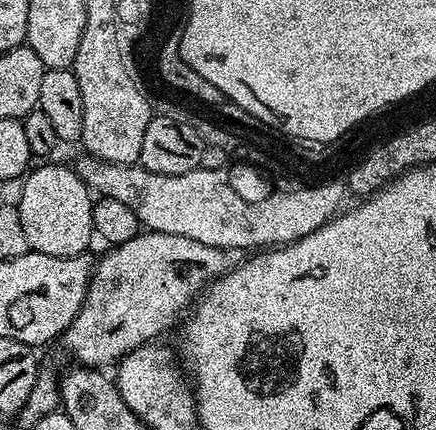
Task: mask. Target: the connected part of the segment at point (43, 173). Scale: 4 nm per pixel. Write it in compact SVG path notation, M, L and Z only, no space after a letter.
M54 163L31 168L21 182L22 194L16 200L16 208L24 227L24 239L28 239L35 253L79 257L91 248L90 240L96 237L92 223L95 198L71 166L69 169L66 165L50 164Z

